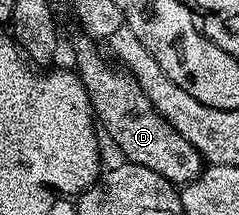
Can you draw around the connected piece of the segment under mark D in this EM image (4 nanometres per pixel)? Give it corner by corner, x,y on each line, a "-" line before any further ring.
79,33
75,39
73,67
83,83
83,88
87,90
91,110
97,116
102,130
103,127
107,130
108,137
115,142
116,149
123,154
122,158
126,162
145,165
176,185
190,183
204,170
203,156
155,111
154,105
150,103
149,97
142,91
134,76
120,69
114,62
106,63
99,56
97,48
96,41
90,35

